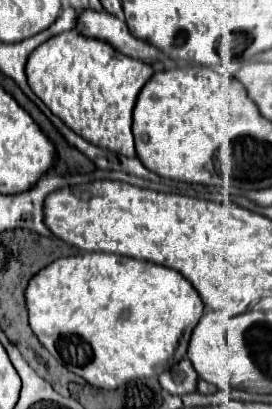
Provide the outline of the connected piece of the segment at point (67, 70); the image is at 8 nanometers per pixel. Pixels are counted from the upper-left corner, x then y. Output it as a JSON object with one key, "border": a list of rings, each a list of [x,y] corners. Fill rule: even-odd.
{"border":[[[70,29],[48,39],[30,55],[26,75],[32,91],[50,107],[50,111],[86,141],[126,157],[136,157],[132,111],[140,89],[154,75],[150,65],[126,57],[106,41]]]}

